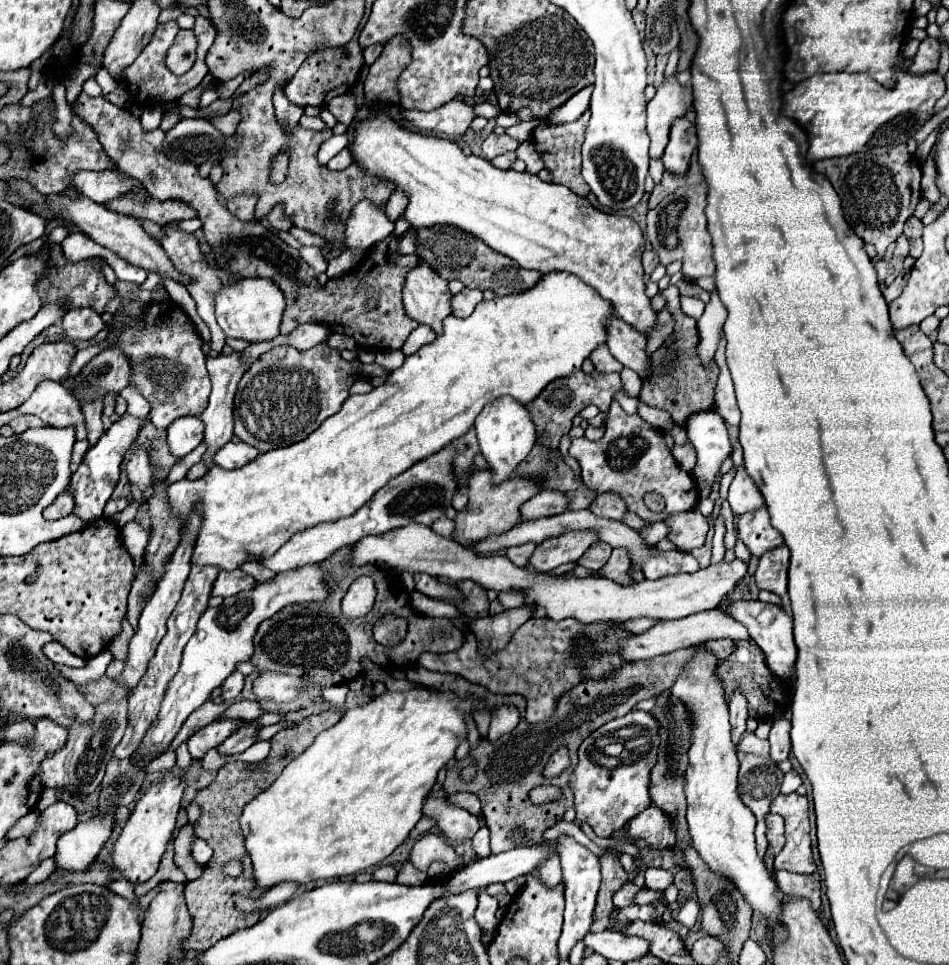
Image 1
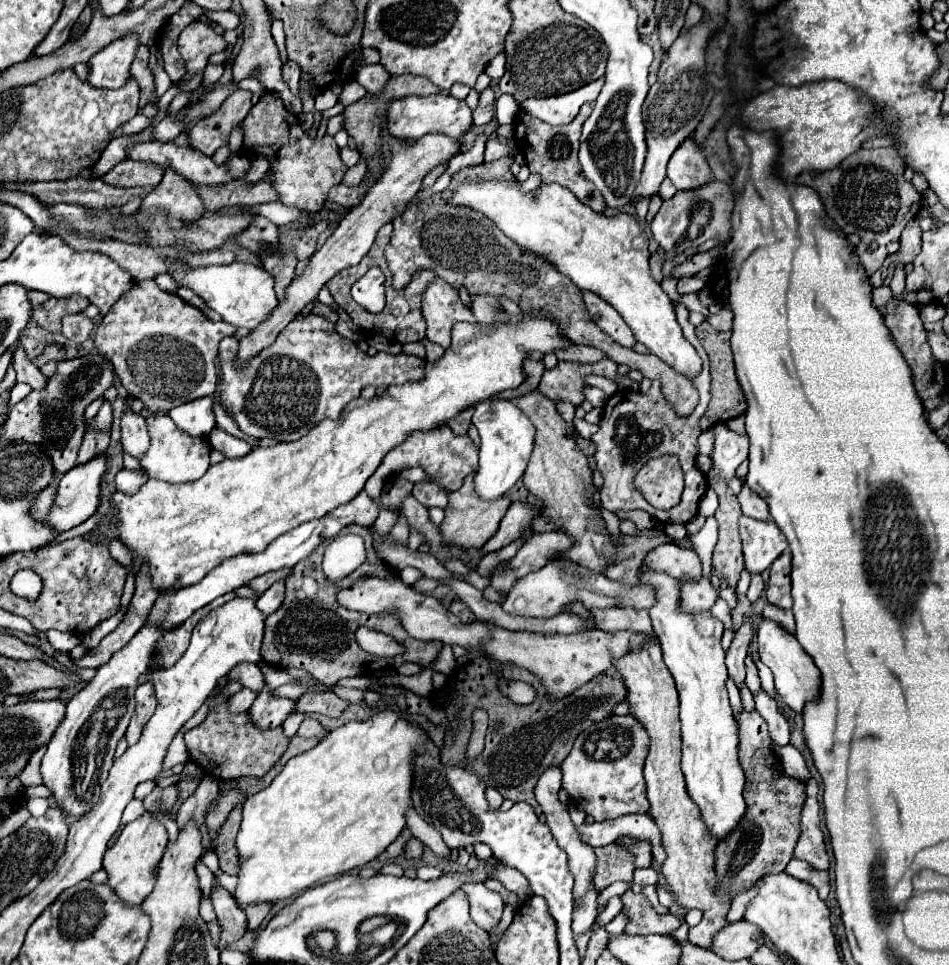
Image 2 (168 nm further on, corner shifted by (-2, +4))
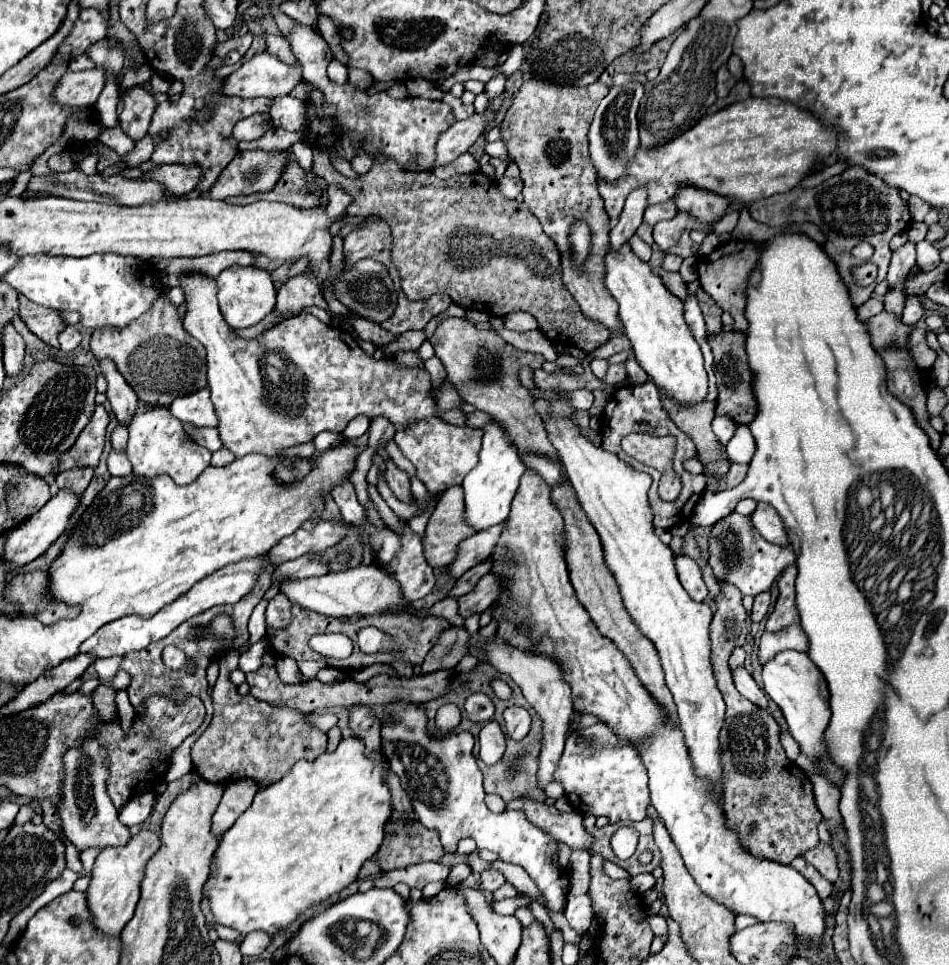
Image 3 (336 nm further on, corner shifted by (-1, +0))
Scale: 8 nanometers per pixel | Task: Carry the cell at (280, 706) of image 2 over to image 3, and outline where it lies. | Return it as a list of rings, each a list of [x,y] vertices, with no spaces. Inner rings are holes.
[[[260,666],[256,672],[246,674],[246,682],[250,686],[250,694],[262,702],[268,702],[272,706],[286,706],[292,710],[298,710],[302,714],[316,712],[316,710],[328,710],[336,706],[350,708],[354,704],[390,704],[390,702],[428,702],[438,696],[442,696],[448,690],[450,672],[438,670],[422,676],[410,676],[410,678],[394,678],[388,674],[378,674],[370,678],[368,682],[356,682],[356,680],[344,680],[334,684],[322,684],[322,682],[302,682],[302,684],[284,684],[278,678],[278,672],[274,666]]]

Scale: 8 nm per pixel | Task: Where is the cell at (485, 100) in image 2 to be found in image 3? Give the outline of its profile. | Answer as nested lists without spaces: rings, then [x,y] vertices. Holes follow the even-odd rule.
[[[498,76],[498,78],[492,78],[488,84],[486,84],[486,96],[490,98],[490,100],[496,100],[502,92],[504,92],[504,82],[506,82],[506,78],[504,76]]]

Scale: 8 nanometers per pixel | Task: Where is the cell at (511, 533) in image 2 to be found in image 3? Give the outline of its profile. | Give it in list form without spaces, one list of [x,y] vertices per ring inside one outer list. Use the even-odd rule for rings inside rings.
[[[496,524],[492,528],[486,528],[484,532],[476,532],[474,536],[466,538],[460,544],[458,558],[448,566],[448,574],[454,578],[460,578],[466,570],[470,570],[472,566],[490,558],[490,554],[494,552],[496,540],[500,538],[502,528],[504,528],[504,524]]]

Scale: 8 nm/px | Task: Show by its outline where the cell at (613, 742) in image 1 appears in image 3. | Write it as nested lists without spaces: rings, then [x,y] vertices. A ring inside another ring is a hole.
[[[604,722],[568,734],[554,780],[564,786],[566,798],[576,812],[606,816],[610,824],[624,820],[638,822],[647,816],[650,792],[640,752],[632,742],[620,740],[620,736],[612,734],[612,728],[606,728]]]

